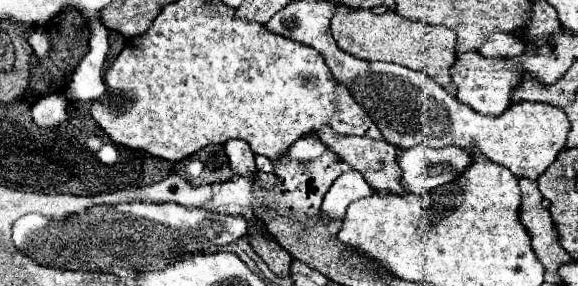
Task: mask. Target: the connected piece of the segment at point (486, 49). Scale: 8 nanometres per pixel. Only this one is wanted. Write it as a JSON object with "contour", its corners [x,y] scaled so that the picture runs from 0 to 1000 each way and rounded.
{"contour":[[[853,115],[832,164],[829,185],[839,199],[874,199],[874,206],[891,206],[905,178],[905,150],[881,115]]]}

